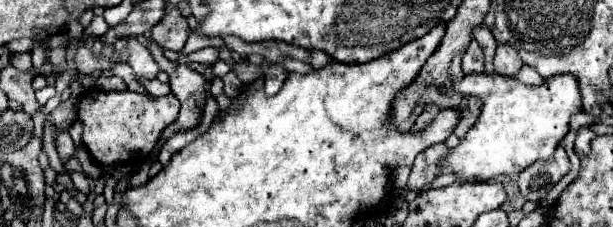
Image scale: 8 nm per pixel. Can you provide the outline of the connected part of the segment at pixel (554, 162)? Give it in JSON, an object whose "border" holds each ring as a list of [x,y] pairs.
{"border":[[[560,145],[548,161],[536,161],[518,175],[520,193],[528,201],[542,201],[548,191],[570,171],[570,159]]]}

